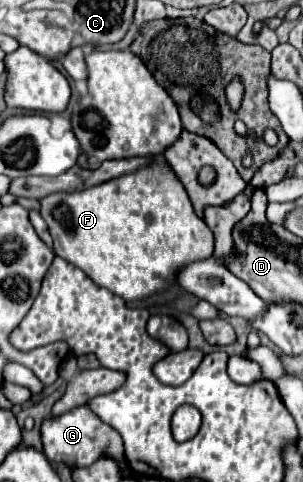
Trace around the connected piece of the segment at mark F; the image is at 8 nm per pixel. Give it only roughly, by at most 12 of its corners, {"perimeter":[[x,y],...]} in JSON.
{"perimeter":[[164,156],[40,200],[56,256],[140,300],[214,236]]}

